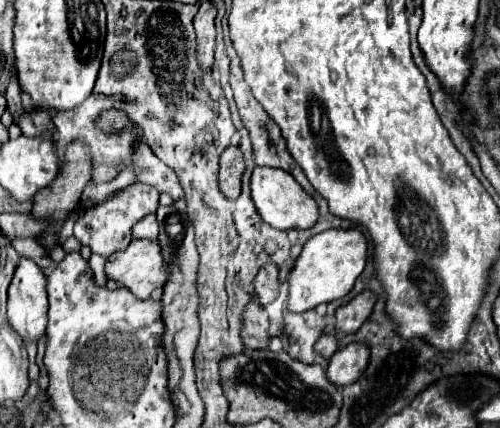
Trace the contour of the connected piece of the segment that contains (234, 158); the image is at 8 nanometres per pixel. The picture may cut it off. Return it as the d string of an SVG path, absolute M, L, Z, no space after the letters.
M229 148L225 154L221 154L219 162L219 186L223 188L223 194L231 200L235 200L241 192L241 178L245 172L245 160L243 152L239 148Z

